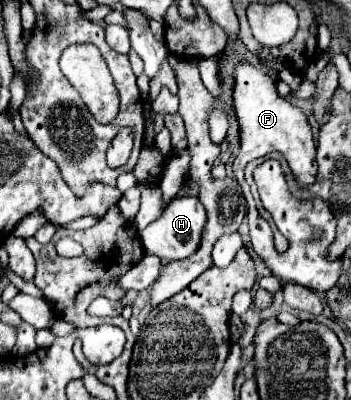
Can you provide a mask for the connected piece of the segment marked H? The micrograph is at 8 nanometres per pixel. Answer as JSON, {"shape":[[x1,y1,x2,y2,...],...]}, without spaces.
{"shape":[[180,196,180,198,174,198,164,208,164,212,160,214,158,220,148,224,140,232,140,242,142,242,146,254,156,254,164,264,172,262,172,260,182,260,196,252,204,224,206,224,206,210,200,204,200,200,196,196]]}

